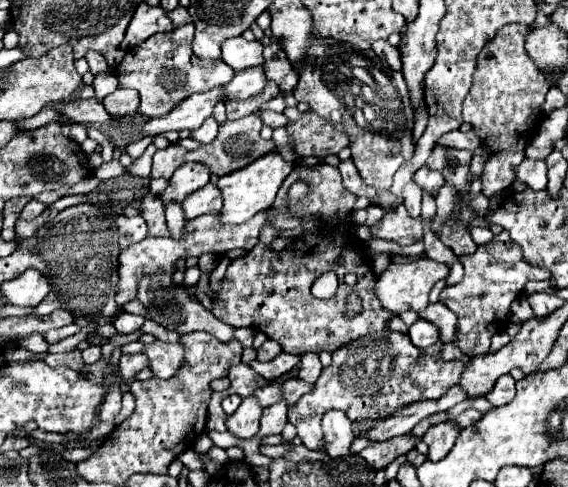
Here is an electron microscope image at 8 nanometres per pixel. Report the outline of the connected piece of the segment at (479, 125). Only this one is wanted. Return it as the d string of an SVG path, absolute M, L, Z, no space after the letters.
M505 25L497 31L497 37L485 45L481 57L477 59L477 69L473 75L473 85L463 101L463 121L475 127L475 133L489 145L491 157L483 169L483 195L493 197L505 191L513 181L513 167L525 159L525 133L533 129L537 113L549 91L549 83L539 73L537 65L525 51L527 25Z

